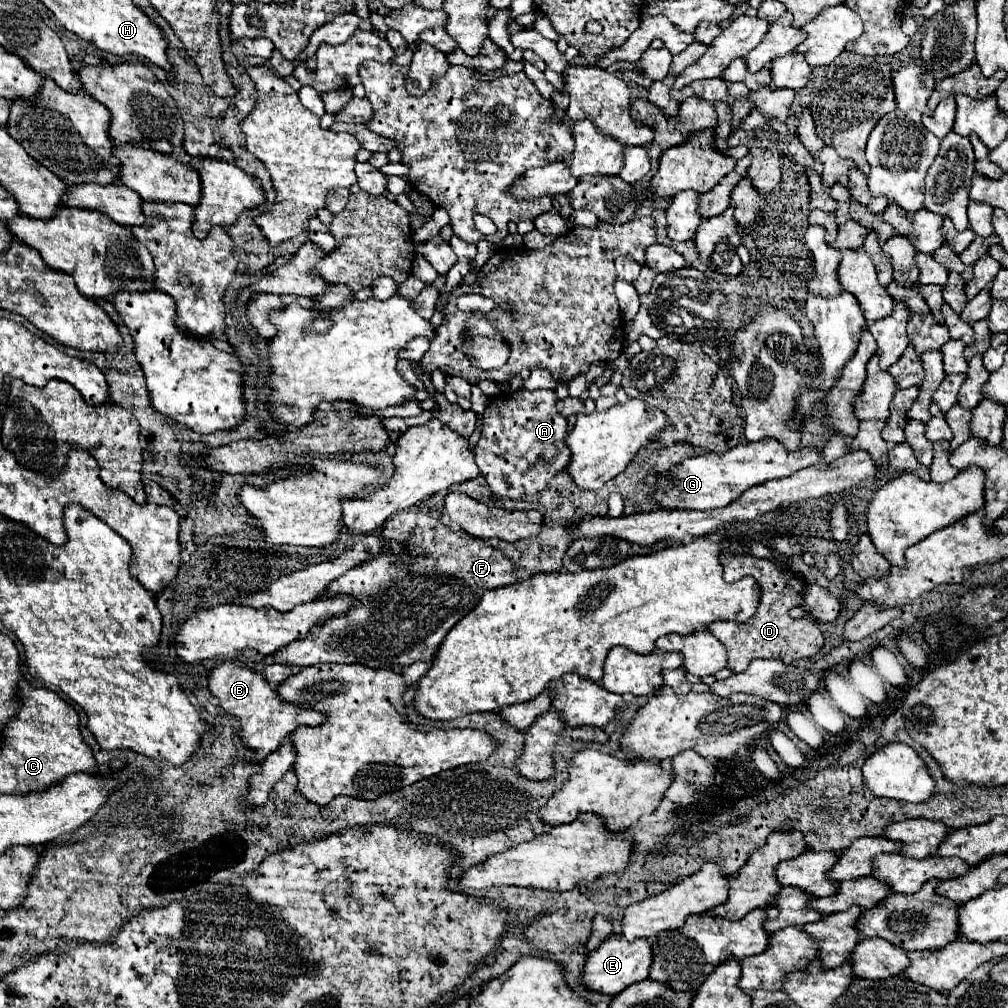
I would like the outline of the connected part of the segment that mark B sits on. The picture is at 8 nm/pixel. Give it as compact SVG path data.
M225 661L209 671L209 691L219 699L219 705L233 717L241 721L239 737L247 749L253 751L249 761L263 761L269 753L273 753L285 737L289 737L299 723L295 717L299 715L299 707L291 703L283 703L277 697L277 691L265 681L265 677L253 669L249 669L241 661Z

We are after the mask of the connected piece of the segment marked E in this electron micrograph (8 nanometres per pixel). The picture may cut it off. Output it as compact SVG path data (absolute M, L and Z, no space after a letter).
M611 935L609 939L605 939L599 945L599 949L595 949L587 955L587 965L583 967L581 983L583 983L583 987L593 989L603 995L617 995L631 983L639 983L639 981L647 979L649 965L651 965L651 945L645 939L637 939L631 943L625 937Z

